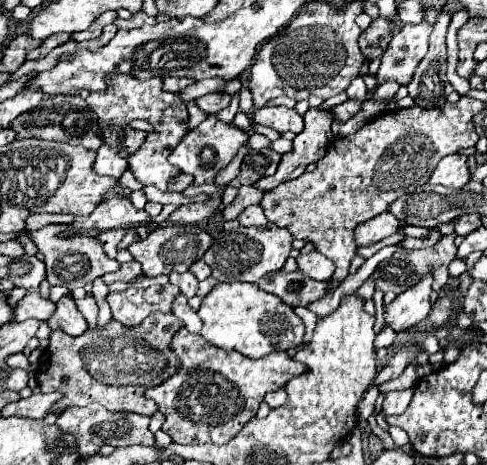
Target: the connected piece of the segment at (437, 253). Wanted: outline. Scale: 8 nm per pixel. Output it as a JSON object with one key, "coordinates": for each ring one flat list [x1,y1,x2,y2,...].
{"coordinates":[[456,233,442,237,438,241,438,245,428,247,428,249,398,249,390,259,382,261,376,267,376,271,372,273,372,279,376,283,376,291,394,291,398,295,402,291,406,291,408,287,416,285,416,281,420,281,420,277,426,275,426,273,432,273,438,279,438,291,440,291,446,285,448,277,450,277,448,275,448,265,456,257,454,239,456,239]]}

